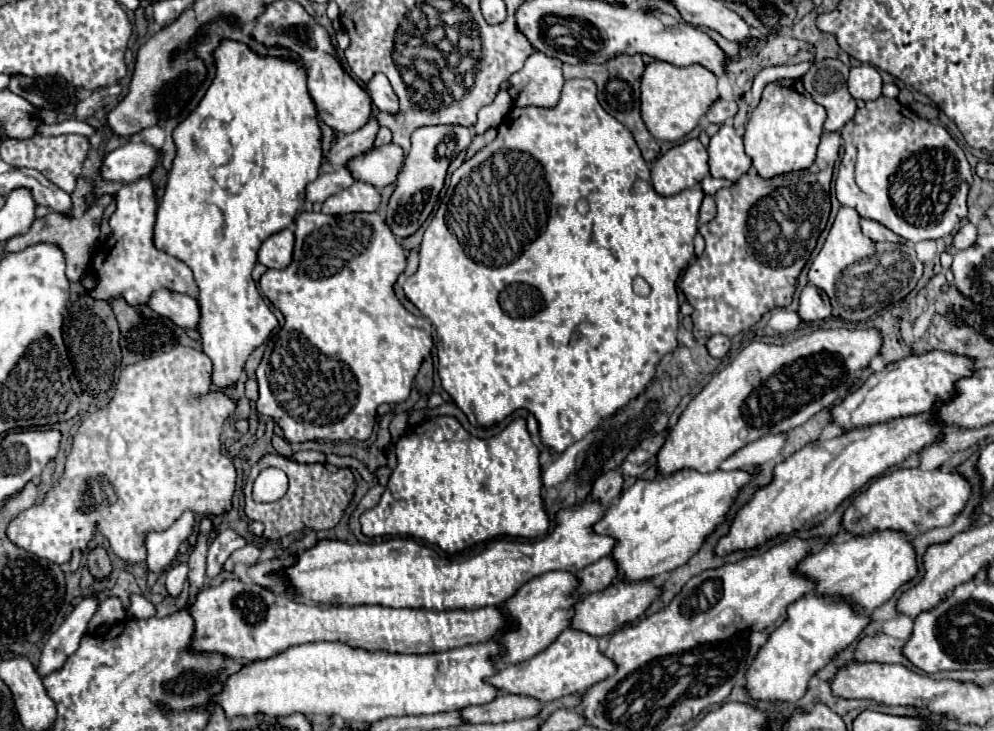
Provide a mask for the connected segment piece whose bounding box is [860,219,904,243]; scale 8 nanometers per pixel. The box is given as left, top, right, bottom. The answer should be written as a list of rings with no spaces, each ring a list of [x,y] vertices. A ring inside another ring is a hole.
[[[860,219],[862,225],[862,233],[866,237],[870,237],[872,241],[892,241],[892,243],[904,243],[902,237],[898,237],[894,231],[886,229],[886,225],[872,221],[872,219]]]

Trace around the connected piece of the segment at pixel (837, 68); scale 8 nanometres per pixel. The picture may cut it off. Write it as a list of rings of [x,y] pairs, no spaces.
[[[838,59],[816,61],[802,77],[806,89],[826,111],[824,131],[840,131],[856,113],[856,99],[848,93],[848,67]]]

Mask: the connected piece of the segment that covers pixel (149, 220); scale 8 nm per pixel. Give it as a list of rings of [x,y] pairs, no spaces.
[[[142,177],[132,183],[124,183],[120,191],[116,193],[116,211],[110,217],[112,235],[98,251],[98,257],[92,259],[92,273],[96,271],[96,289],[90,291],[94,299],[112,299],[112,297],[124,297],[130,305],[142,305],[148,303],[148,297],[152,291],[166,287],[178,293],[186,293],[190,297],[198,297],[198,287],[194,283],[192,271],[178,259],[170,257],[168,253],[162,253],[154,247],[152,235],[154,235],[154,221],[156,221],[156,195],[152,181],[148,177]]]

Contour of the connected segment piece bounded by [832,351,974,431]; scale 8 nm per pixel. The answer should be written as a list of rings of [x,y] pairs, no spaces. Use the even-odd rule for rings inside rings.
[[[928,351],[924,355],[910,355],[884,367],[884,371],[870,375],[870,379],[854,393],[850,393],[840,405],[832,407],[834,425],[844,431],[854,427],[866,427],[874,423],[886,423],[896,417],[928,413],[938,403],[948,403],[956,397],[956,381],[974,373],[974,359],[946,351]]]

